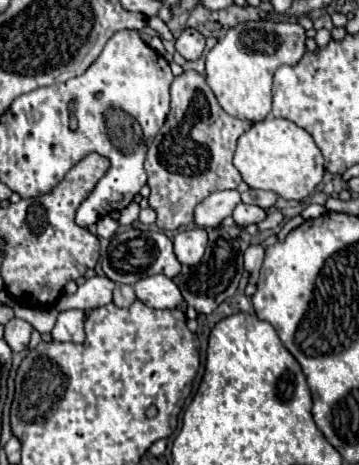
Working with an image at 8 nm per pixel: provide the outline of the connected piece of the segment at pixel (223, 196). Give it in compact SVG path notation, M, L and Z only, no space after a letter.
M222 190L212 192L208 198L204 198L196 210L194 210L194 222L202 228L218 226L226 216L232 216L232 210L240 204L238 190Z

